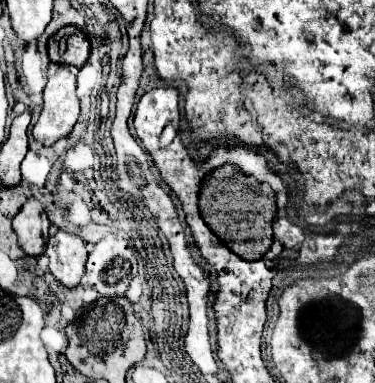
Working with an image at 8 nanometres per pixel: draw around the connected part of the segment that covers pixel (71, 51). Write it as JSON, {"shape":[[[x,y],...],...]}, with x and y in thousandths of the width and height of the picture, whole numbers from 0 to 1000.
{"shape":[[[163,70],[136,102],[131,102],[131,154],[147,164],[184,164],[200,175],[216,175],[243,133],[243,112],[232,91],[195,70]]]}

